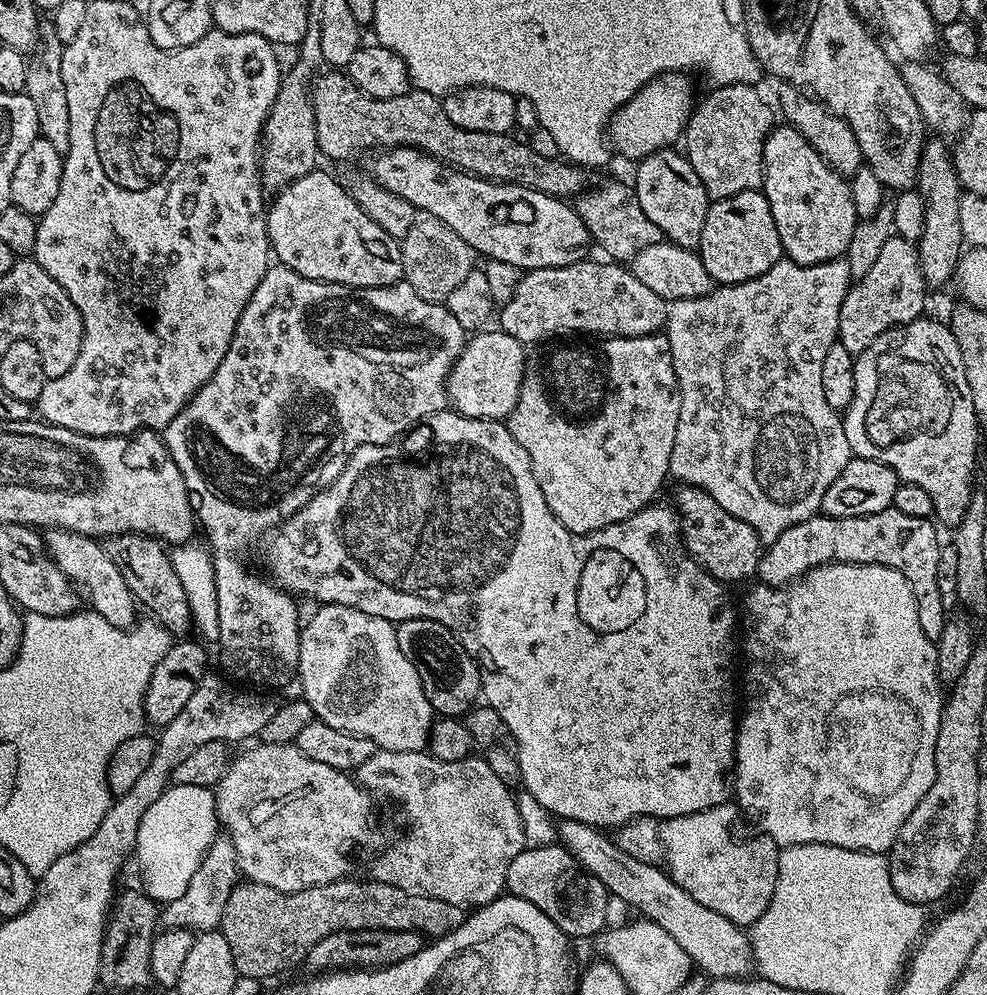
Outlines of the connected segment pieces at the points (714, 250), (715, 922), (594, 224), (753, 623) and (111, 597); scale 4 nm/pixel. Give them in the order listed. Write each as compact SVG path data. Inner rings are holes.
M763 191L739 192L725 200L709 203L706 226L702 226L702 238L698 255L702 266L717 285L741 284L758 278L770 270L784 256L784 247L774 226L774 214Z
M561 819L558 824L559 843L571 852L581 868L606 886L609 897L616 899L617 896L622 903L637 908L643 919L662 926L662 930L666 930L666 934L686 950L701 973L712 978L747 977L744 975L748 967L753 967L754 961L749 937L740 933L743 932L741 925L690 898L690 894L675 884L663 867L630 858L630 854L619 848L611 835L606 835L601 829L577 820Z
M608 180L601 188L589 187L575 201L576 213L582 218L589 237L609 252L611 259L616 262L631 261L646 246L661 243L662 237L658 226L646 218L642 206L638 206L638 198L631 183L623 184L620 180Z
M829 562L821 564L820 567L805 572L799 580L782 588L770 588L767 586L756 586L756 589L749 594L744 600L744 713L740 716L740 721L736 724L736 797L735 803L755 823L761 832L765 832L769 838L778 846L787 846L789 844L833 844L839 848L858 848L869 852L883 853L892 847L892 842L896 838L896 832L900 829L896 824L876 824L876 820L872 820L872 812L868 812L868 808L884 808L884 804L888 804L888 796L892 796L892 792L896 792L896 788L900 788L900 784L905 783L905 776L908 776L908 768L898 768L892 770L892 714L896 714L894 710L902 710L902 714L906 716L916 716L911 706L905 707L900 704L900 700L896 700L896 696L888 696L888 692L892 692L892 680L912 680L912 672L916 672L916 664L920 664L920 660L924 660L924 642L928 639L928 635L922 630L922 626L918 622L918 606L916 599L912 593L911 586L906 582L906 578L898 570L894 570L890 566L882 566L881 564L850 564L847 562Z
M54 528L43 533L42 539L52 561L66 574L73 585L86 597L91 611L97 612L106 622L119 628L131 628L137 623L136 595L128 585L128 576L120 571L119 564L108 554L107 547L98 543L93 537L83 536L77 532L67 532L64 528Z

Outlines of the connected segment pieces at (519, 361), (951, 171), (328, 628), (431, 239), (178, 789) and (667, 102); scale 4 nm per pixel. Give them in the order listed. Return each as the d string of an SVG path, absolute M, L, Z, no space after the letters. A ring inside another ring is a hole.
M481 330L465 343L448 375L448 402L462 416L503 421L514 410L526 367L525 345L499 330Z
M931 138L925 139L924 148L920 151L920 169L918 170L918 174L916 175L916 184L918 185L918 191L920 193L920 197L924 199L924 229L922 230L922 234L920 235L918 241L918 251L920 253L920 268L924 272L924 282L925 285L931 286L932 284L936 288L940 288L944 283L951 281L953 279L954 273L956 271L956 263L959 262L962 255L962 245L964 244L964 235L962 234L962 226L958 226L958 202L960 201L962 195L962 189L960 186L960 179L958 178L958 174L956 173L956 167L954 166L954 162L952 161L952 154L949 148L949 145L944 145L942 141L943 139L934 138L938 140L931 140Z
M326 604L317 609L317 612L309 620L306 620L300 634L300 666L298 669L298 684L300 680L300 688L304 691L302 692L303 699L307 700L309 706L312 707L315 719L326 722L326 726L334 726L334 730L346 730L355 736L365 736L367 740L376 744L377 749L385 748L395 752L425 751L428 746L428 737L432 734L434 709L422 686L422 678L418 678L418 670L414 666L414 662L410 662L410 658L406 658L406 654L402 654L402 650L398 646L393 621L383 620L370 614L362 614L356 608L347 608L341 604Z
M417 210L409 233L400 241L404 280L422 298L437 302L447 301L448 295L460 286L466 274L474 270L474 251L446 222L434 218L434 214Z
M173 783L144 811L136 831L134 860L140 871L139 887L157 905L166 906L178 898L194 878L208 847L218 836L216 797L212 788Z
M676 70L657 76L655 80L641 86L624 105L612 113L606 125L606 136L615 155L617 152L631 162L639 162L651 152L675 145L675 140L685 135L688 117L694 111L694 99L692 84L684 76L687 75Z

